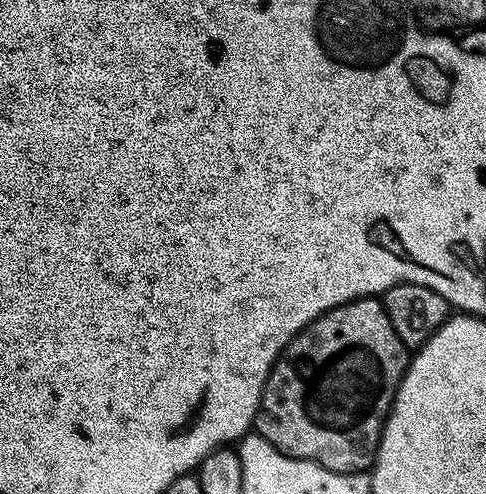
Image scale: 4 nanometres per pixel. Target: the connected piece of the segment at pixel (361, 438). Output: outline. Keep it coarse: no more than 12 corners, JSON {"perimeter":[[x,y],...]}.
{"perimeter":[[382,299],[330,308],[271,365],[254,427],[366,473],[407,372]]}

